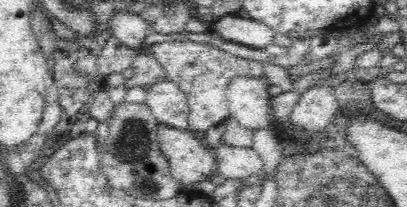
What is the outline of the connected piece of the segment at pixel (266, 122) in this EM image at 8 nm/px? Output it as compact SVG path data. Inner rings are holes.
M263 76L232 78L223 94L230 118L251 130L270 127L273 120L267 84L268 80Z

